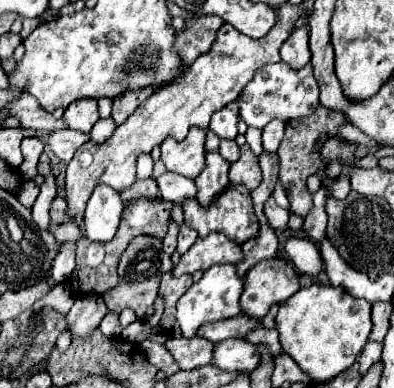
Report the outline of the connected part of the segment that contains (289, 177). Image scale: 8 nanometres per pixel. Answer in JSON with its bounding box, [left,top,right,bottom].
[278,106,346,218]

